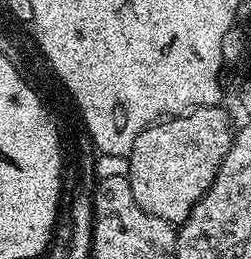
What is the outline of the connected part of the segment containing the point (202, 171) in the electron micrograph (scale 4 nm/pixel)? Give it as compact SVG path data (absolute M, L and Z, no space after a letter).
M222 107L194 108L181 116L164 118L150 124L133 142L129 153L129 174L127 180L133 190L133 198L137 198L137 206L145 210L145 214L153 214L153 218L161 218L165 222L181 225L187 221L193 206L213 186L213 178L231 149L233 139L233 124L222 112Z

